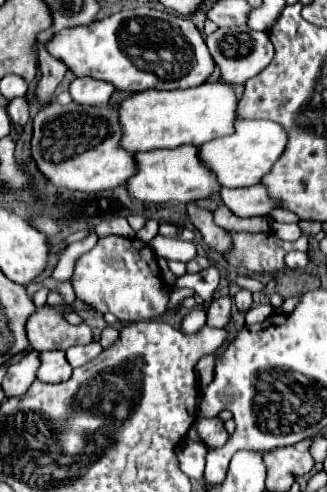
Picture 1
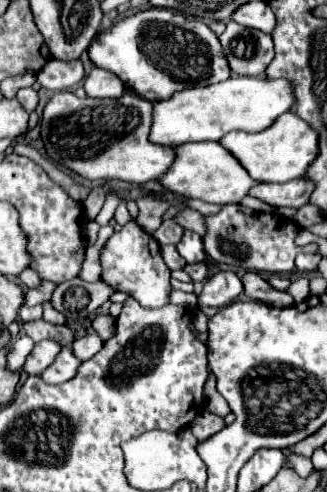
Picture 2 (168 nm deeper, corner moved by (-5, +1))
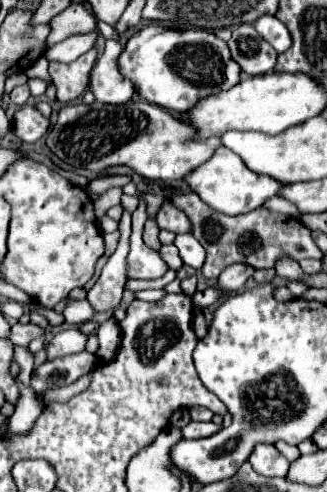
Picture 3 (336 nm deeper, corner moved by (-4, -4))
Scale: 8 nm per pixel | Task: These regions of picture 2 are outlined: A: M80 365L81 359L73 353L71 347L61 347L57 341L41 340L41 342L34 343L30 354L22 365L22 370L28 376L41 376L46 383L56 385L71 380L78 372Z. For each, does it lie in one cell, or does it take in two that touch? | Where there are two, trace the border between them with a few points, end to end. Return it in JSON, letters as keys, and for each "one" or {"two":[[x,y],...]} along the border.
{"A":{"two":[[61,347],[53,361],[41,375]]}}

